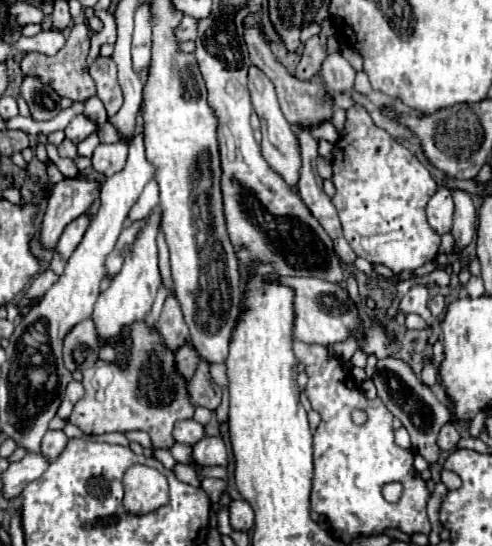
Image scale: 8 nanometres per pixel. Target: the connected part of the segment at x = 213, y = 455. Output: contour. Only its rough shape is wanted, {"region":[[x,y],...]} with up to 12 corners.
{"region":[[203,437],[191,459],[199,465],[227,465],[221,437]]}

